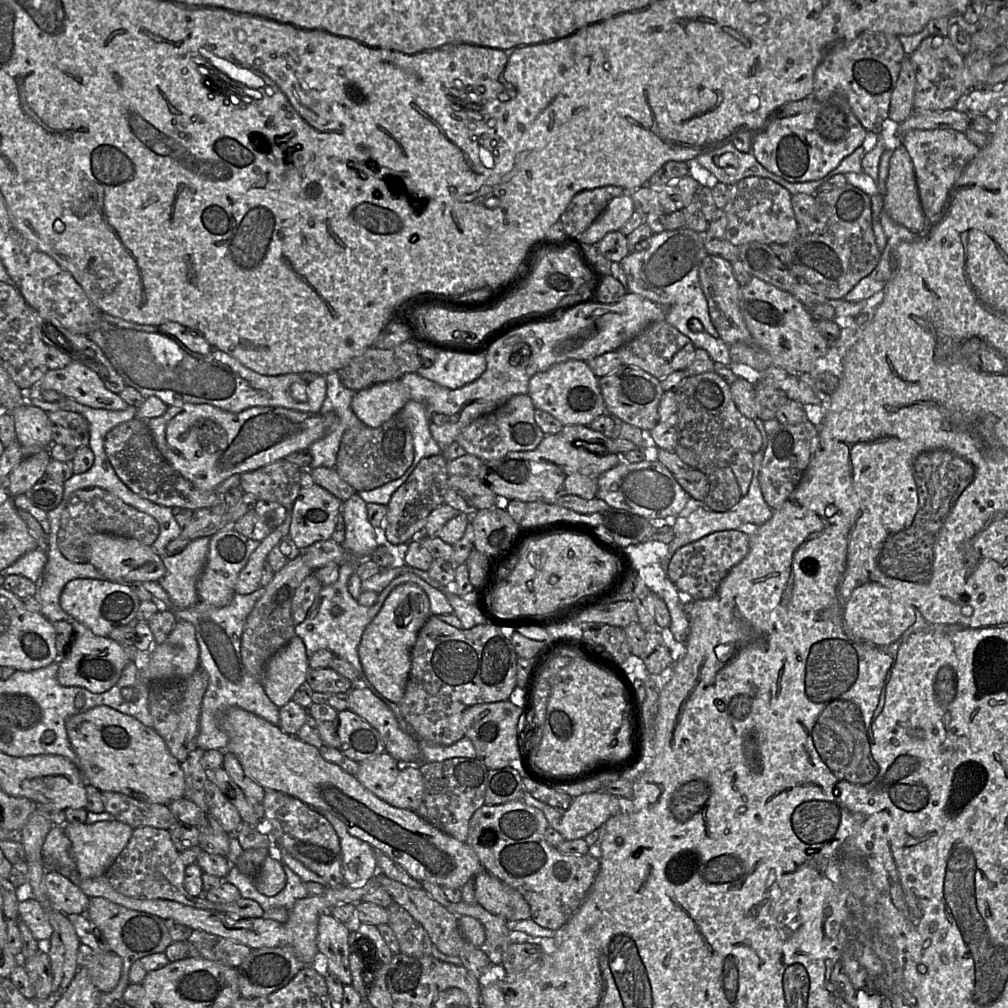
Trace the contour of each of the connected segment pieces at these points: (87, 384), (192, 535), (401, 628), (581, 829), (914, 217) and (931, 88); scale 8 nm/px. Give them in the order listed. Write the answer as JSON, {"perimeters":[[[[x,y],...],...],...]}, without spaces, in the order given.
{"perimeters":[[[[72,361],[61,369],[48,369],[39,381],[23,391],[29,401],[32,398],[42,398],[42,392],[46,390],[54,390],[95,409],[123,411],[129,407],[119,394],[105,387],[96,372],[79,362]]],[[[225,502],[193,511],[191,521],[182,528],[180,535],[167,545],[167,553],[180,553],[189,543],[200,537],[211,537],[227,525],[229,506]]],[[[415,583],[395,587],[378,614],[365,628],[358,646],[359,659],[367,680],[386,699],[399,703],[411,669],[411,650],[418,633],[431,616],[430,601]]],[[[603,791],[581,794],[572,799],[568,809],[557,809],[537,799],[528,797],[521,799],[526,803],[540,809],[546,817],[550,827],[558,831],[565,840],[575,840],[586,837],[589,833],[599,829],[610,817],[621,811],[620,799],[617,796],[604,793]]],[[[903,145],[890,158],[883,211],[913,233],[922,234],[930,227],[920,201],[914,165]]],[[[930,35],[909,57],[916,76],[914,111],[954,108],[958,100],[973,87],[970,72],[963,56],[948,36]]]]}

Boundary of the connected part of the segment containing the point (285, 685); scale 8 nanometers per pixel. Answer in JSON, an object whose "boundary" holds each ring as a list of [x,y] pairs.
{"boundary":[[[295,635],[266,663],[260,683],[269,699],[281,708],[307,680],[309,658],[303,640]]]}

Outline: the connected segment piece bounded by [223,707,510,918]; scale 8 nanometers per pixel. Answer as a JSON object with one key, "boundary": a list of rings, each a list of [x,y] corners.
{"boundary":[[[238,707],[230,708],[223,716],[223,731],[229,743],[226,750],[233,753],[244,772],[265,790],[275,790],[295,797],[317,811],[327,811],[341,820],[349,833],[368,843],[375,851],[381,852],[402,866],[414,879],[428,881],[440,887],[462,888],[469,880],[475,881],[475,898],[478,904],[492,914],[505,918],[510,908],[508,886],[484,869],[472,848],[444,833],[420,817],[415,811],[391,806],[366,789],[354,775],[340,766],[325,760],[319,750],[297,736],[283,732],[278,725]]]}

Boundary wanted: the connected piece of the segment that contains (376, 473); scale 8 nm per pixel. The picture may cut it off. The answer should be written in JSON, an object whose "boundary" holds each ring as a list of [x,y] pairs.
{"boundary":[[[394,415],[376,428],[366,425],[347,429],[340,442],[335,469],[355,492],[370,491],[404,475],[414,459],[413,437],[407,423]]]}

